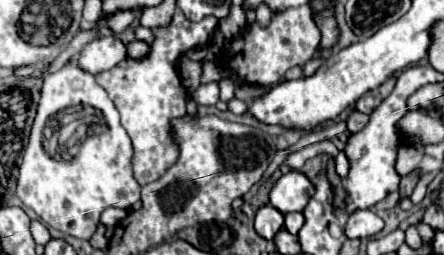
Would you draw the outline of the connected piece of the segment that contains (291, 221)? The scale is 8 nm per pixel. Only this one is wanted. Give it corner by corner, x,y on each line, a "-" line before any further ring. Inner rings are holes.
291,212
291,214
285,216
285,228
287,228
291,234
297,234
299,228
303,226
303,222
305,222
305,218
303,218
301,212

